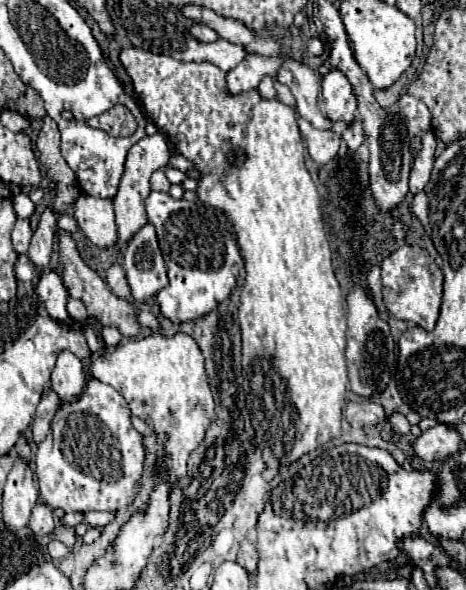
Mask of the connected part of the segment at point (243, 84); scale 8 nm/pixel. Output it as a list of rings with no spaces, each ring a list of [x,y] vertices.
[[[250,54],[242,64],[228,70],[226,74],[226,92],[236,96],[242,92],[250,92],[258,88],[260,80],[266,76],[274,76],[282,68],[282,56],[260,56]]]

